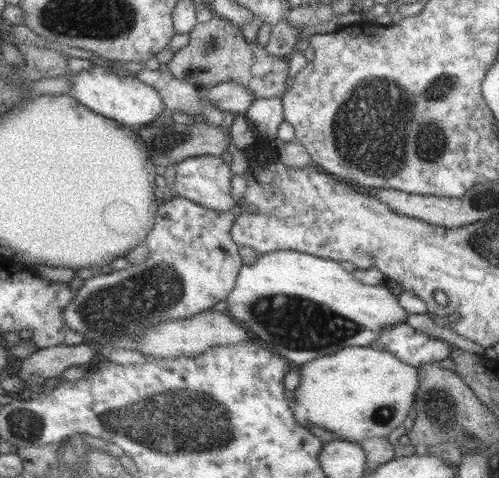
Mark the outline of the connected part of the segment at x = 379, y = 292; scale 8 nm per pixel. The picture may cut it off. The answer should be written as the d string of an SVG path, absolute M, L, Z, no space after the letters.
M286 250L261 254L256 259L251 266L242 265L239 269L235 285L225 297L226 312L258 342L289 362L303 364L317 356L333 354L343 347L369 346L378 339L383 328L403 323L408 316L385 284L361 284L333 260Z

